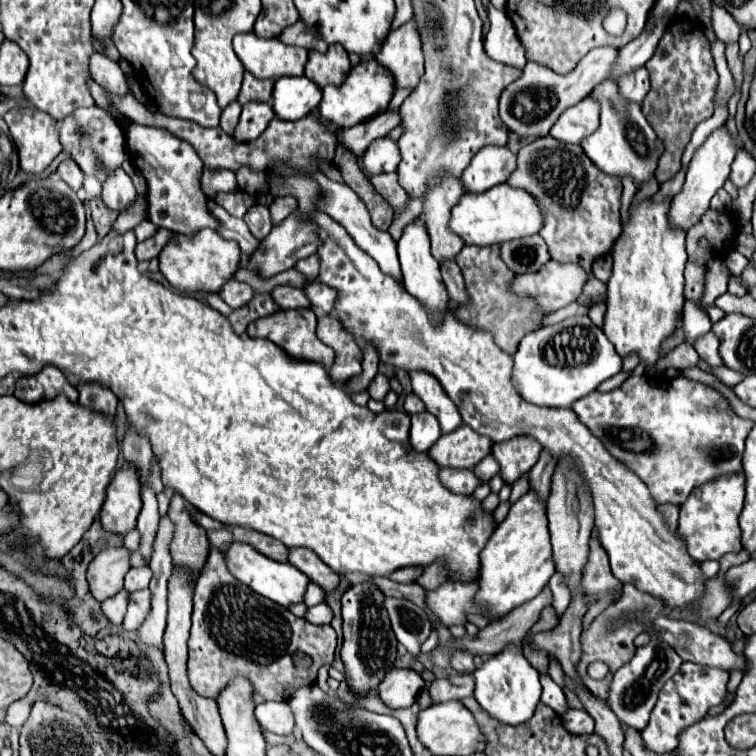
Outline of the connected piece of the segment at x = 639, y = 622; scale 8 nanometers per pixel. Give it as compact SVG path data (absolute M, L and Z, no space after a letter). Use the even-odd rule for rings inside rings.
M624 585L622 599L620 599L614 607L610 607L610 611L602 611L602 613L592 621L590 629L582 633L582 663L580 663L578 673L582 675L584 685L586 685L590 691L594 691L594 695L598 695L600 699L606 699L606 687L610 685L612 675L614 675L622 665L626 665L626 663L634 657L634 653L636 653L634 639L636 639L636 635L640 635L640 633L646 629L644 621L650 623L650 619L654 619L654 615L658 615L660 611L664 611L664 609L662 609L662 603L658 603L658 599L654 599L652 595L646 595L646 593L638 591L634 585ZM594 661L604 661L604 663L610 667L610 673L608 673L604 679L600 679L600 681L590 679L590 675L586 673L588 665L594 663Z

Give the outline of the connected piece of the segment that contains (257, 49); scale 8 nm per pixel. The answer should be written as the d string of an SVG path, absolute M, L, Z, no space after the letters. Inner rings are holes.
M254 31L234 37L234 51L246 71L258 79L278 79L284 75L304 75L308 51L286 45L278 37L258 37Z

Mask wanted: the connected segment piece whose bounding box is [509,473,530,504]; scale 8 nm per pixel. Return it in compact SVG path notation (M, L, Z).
M526 473L512 485L512 491L509 498L509 502L513 504L520 497L526 494L529 491L529 485L530 482L528 481L528 473Z

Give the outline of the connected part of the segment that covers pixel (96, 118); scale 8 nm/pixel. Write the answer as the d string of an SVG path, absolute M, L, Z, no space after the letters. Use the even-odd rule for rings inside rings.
M80 107L72 111L68 117L60 121L60 143L68 149L72 159L80 165L80 169L86 175L96 177L100 183L104 183L110 175L114 175L116 169L124 163L124 149L126 149L126 137L122 135L120 125L106 115L100 107Z

